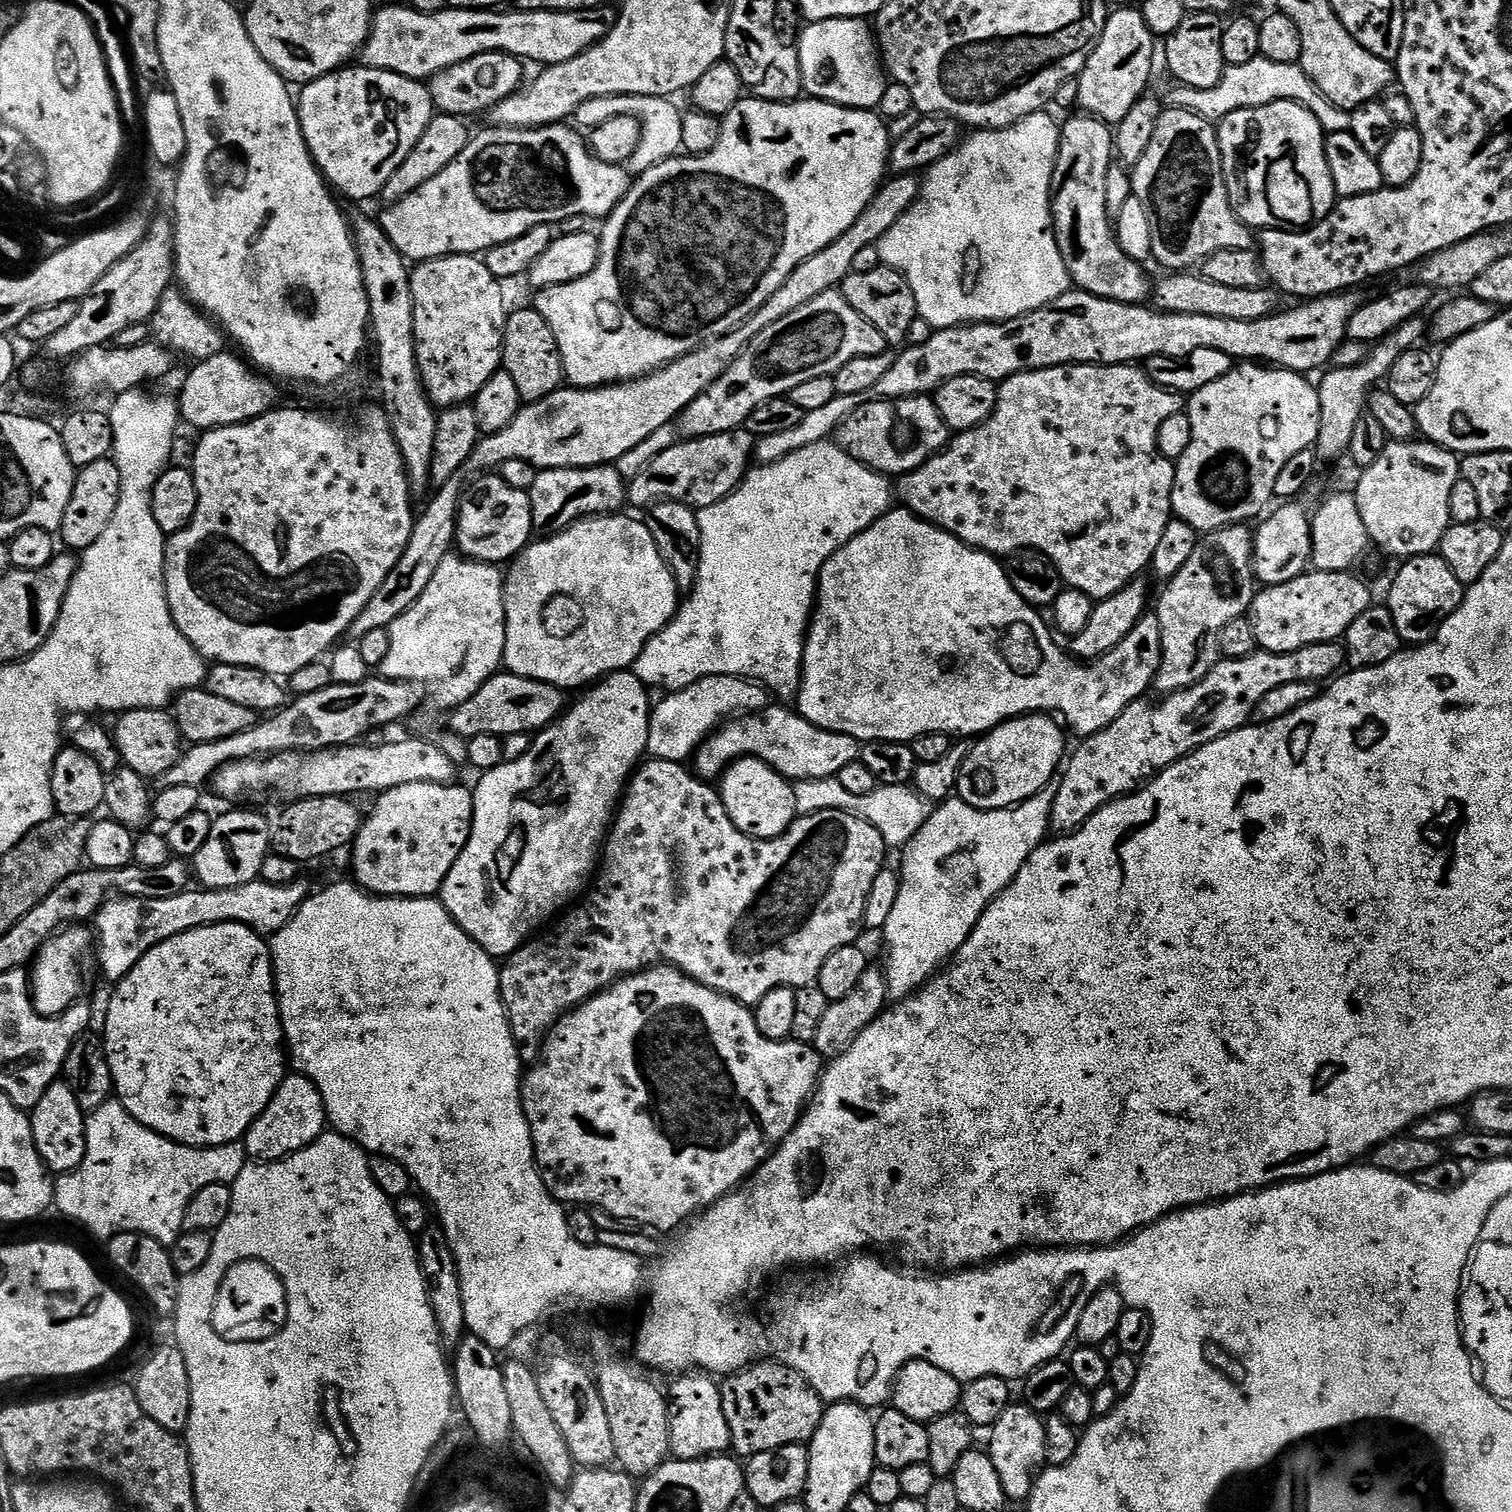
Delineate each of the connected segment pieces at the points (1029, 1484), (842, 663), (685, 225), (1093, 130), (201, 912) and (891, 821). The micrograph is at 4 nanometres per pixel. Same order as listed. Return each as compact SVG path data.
M1013 1402L1002 1414L1002 1418L998 1418L998 1422L992 1425L990 1435L992 1441L986 1445L986 1451L994 1462L994 1470L998 1470L998 1478L1002 1478L1002 1490L1009 1501L1027 1501L1046 1464L1044 1420L1027 1404Z
M896 506L878 517L865 532L846 542L846 546L838 549L826 562L826 566L822 566L808 635L804 642L804 667L800 677L798 711L814 726L853 736L861 742L889 740L902 744L931 732L946 732L953 738L976 738L1018 716L1028 713L1058 714L1056 712L1061 712L1064 715L1063 723L1068 728L1072 727L1077 732L1077 737L1083 738L1093 736L1103 728L1109 728L1135 700L1145 695L1147 688L1153 687L1162 654L1162 638L1156 615L1143 616L1117 648L1111 648L1106 655L1091 662L1081 662L1069 655L1065 649L1064 653L1056 645L1054 637L1054 632L1039 618L1037 609L1025 602L1018 590L1014 590L1005 565L997 557L990 556L987 552L979 552L969 544L963 544L954 534L934 526L921 516L914 515L908 508Z
M742 98L734 106L734 110L730 110L722 118L718 146L714 146L714 150L710 150L701 156L689 156L687 154L669 156L668 159L663 160L662 163L655 164L653 168L648 168L644 172L639 173L639 175L631 181L628 193L620 199L616 209L603 221L604 229L602 229L601 232L598 232L598 255L594 270L590 270L590 274L586 274L582 278L578 278L569 284L559 284L553 288L542 288L535 293L536 301L534 301L534 307L536 312L542 314L542 318L546 318L550 330L554 330L554 338L560 347L560 357L564 363L565 381L574 388L602 388L605 384L618 384L630 380L637 380L639 376L646 376L649 372L654 372L658 368L663 368L664 365L674 362L686 354L690 354L696 348L700 348L702 345L708 344L712 340L717 340L720 336L725 336L727 332L734 331L739 324L749 320L770 297L774 294L778 294L778 290L784 285L786 278L790 278L790 274L794 274L794 270L798 270L798 266L802 266L802 262L806 262L806 258L818 254L818 250L830 246L830 242L834 242L842 234L846 234L846 230L850 230L850 226L854 226L854 222L858 222L862 210L866 210L868 203L876 197L876 193L880 191L880 186L884 183L886 173L890 168L890 136L888 140L887 127L889 128L889 125L885 123L875 111L862 108L843 108L841 104L830 104L827 100L801 98L787 104L776 104L772 100Z
M1079 114L1063 121L1060 130L1060 149L1056 159L1056 169L1052 175L1052 228L1056 231L1056 241L1066 262L1066 270L1072 283L1081 292L1101 296L1103 300L1113 300L1123 304L1144 304L1150 296L1150 280L1143 272L1141 261L1132 260L1122 250L1116 240L1113 217L1106 210L1106 174L1114 162L1114 132L1105 120L1097 116Z
M304 878L294 882L274 886L258 879L246 886L234 886L226 890L200 888L178 894L174 898L130 898L113 896L100 905L94 917L94 936L98 941L100 968L111 982L119 982L138 966L140 959L154 946L202 926L215 924L241 924L250 930L259 932L265 938L271 938L304 904L310 895L310 887Z
M834 778L831 780L802 780L795 785L796 790L796 810L800 816L809 816L822 810L838 810L839 812L851 812L853 816L860 816L878 834L882 834L885 845L889 849L903 849L922 830L922 826L930 815L929 801L925 800L915 787L903 784L902 786L886 786L881 784L870 794L859 796L849 794L842 787L842 782Z

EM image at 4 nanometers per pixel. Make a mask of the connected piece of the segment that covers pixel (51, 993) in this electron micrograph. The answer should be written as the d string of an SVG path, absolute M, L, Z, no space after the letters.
M68 926L49 938L44 947L36 953L34 967L30 972L32 1002L41 1016L61 1016L81 999L80 991L84 988L84 972L80 967L94 952L94 936L84 926Z

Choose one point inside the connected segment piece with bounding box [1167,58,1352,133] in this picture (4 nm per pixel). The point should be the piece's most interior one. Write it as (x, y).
(1261, 82)

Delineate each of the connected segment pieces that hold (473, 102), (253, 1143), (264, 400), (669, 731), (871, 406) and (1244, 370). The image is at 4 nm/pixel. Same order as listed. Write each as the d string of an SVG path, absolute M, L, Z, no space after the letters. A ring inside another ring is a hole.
M487 52L466 58L466 62L458 62L427 81L427 90L432 95L432 107L437 113L461 118L469 118L475 112L487 113L503 99L520 91L523 67L525 65L517 57L507 56L505 52Z
M288 1074L276 1087L274 1098L268 1103L264 1113L248 1127L242 1143L253 1161L285 1160L298 1150L313 1144L325 1131L324 1103L314 1082L299 1074Z
M225 350L214 358L199 361L193 367L196 369L185 378L184 389L178 395L180 414L185 425L199 430L229 428L265 416L277 407L277 385L267 375L250 366L247 359L239 355L231 356L230 352Z
M711 676L702 678L681 692L670 692L660 705L652 708L650 734L648 735L649 757L669 760L675 764L687 761L696 749L725 722L745 714L763 712L770 704L767 688L743 676Z
M927 395L907 396L904 400L875 400L850 414L834 433L835 443L850 458L889 478L913 472L931 456L941 452L950 439L950 429L938 414L935 399Z
M1244 362L1233 367L1230 374L1202 386L1186 400L1192 441L1186 454L1175 461L1176 481L1172 491L1175 519L1188 523L1198 534L1217 532L1235 524L1248 524L1274 500L1274 482L1286 467L1286 462L1302 450L1313 447L1320 429L1320 394L1307 375L1289 372L1287 368L1261 366Z

